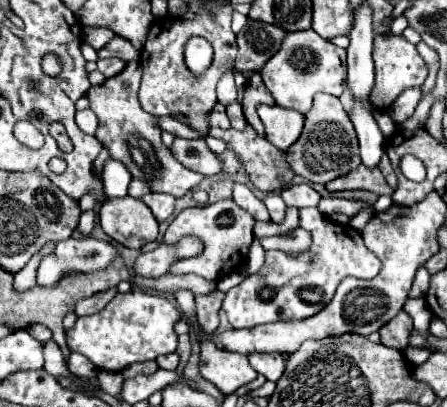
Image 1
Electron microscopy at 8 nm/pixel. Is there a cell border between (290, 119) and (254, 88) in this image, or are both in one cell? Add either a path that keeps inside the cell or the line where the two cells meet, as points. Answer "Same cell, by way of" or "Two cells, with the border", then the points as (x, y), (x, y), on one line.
Two cells, with the border (265, 137), (265, 129), (263, 123), (261, 122), (261, 119), (259, 118), (257, 106), (259, 104), (274, 106), (276, 103)

